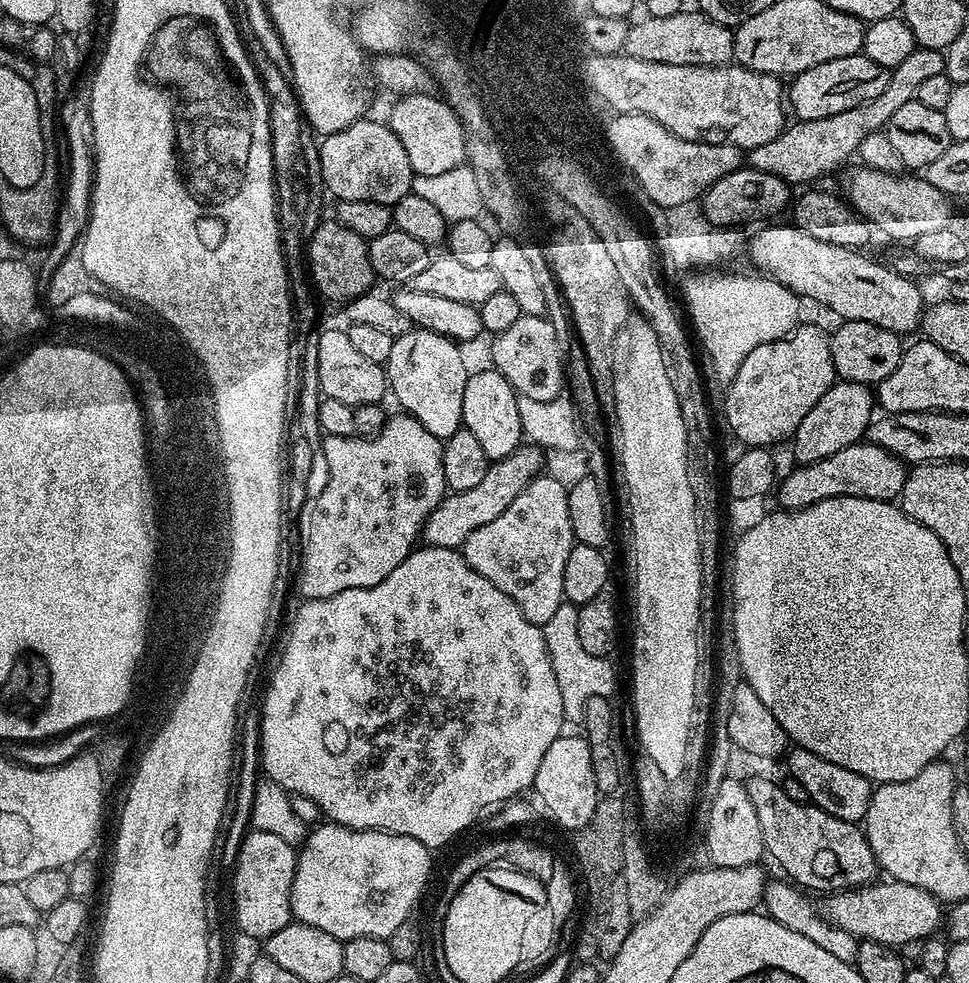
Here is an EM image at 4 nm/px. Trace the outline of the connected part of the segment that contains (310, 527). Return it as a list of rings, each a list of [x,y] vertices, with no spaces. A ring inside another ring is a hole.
[[[407,414],[399,415],[400,416],[389,415],[387,419],[385,419],[384,424],[380,427],[380,431],[371,438],[357,438],[356,436],[323,437],[325,454],[324,468],[326,472],[328,472],[328,481],[325,482],[324,489],[322,489],[317,496],[316,493],[309,495],[301,508],[298,521],[300,536],[298,584],[300,580],[300,592],[304,600],[330,598],[334,594],[342,594],[342,590],[369,588],[378,582],[382,582],[382,578],[386,578],[386,574],[390,574],[390,570],[394,570],[394,566],[398,566],[398,562],[405,560],[417,547],[418,541],[421,539],[424,531],[424,523],[428,521],[430,514],[438,507],[441,500],[444,499],[446,489],[444,486],[444,475],[442,474],[443,443],[437,436],[430,434],[430,430],[426,430],[426,426],[422,426],[422,422],[418,422],[414,417]]]

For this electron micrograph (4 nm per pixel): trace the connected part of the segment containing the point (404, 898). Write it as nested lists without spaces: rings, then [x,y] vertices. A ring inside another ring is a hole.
[[[321,822],[307,833],[306,839],[299,849],[296,858],[296,873],[292,883],[292,914],[301,924],[309,924],[318,930],[326,930],[326,934],[334,934],[334,938],[346,941],[350,938],[382,938],[388,940],[390,936],[398,930],[402,923],[410,920],[411,912],[415,910],[416,903],[420,900],[420,895],[424,892],[424,887],[428,884],[428,875],[432,872],[433,853],[422,842],[414,838],[406,838],[402,834],[393,832],[375,832],[374,830],[354,830],[341,824],[331,822]]]

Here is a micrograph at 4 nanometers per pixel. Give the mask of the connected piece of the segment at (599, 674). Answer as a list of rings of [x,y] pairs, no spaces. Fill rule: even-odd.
[[[567,602],[560,604],[558,610],[542,626],[544,641],[552,654],[555,678],[562,693],[562,704],[565,719],[569,722],[581,723],[584,718],[585,704],[594,697],[611,697],[616,686],[616,674],[612,660],[607,656],[589,654],[578,638],[579,607]]]

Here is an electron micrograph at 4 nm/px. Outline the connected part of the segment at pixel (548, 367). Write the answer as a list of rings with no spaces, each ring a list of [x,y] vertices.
[[[547,315],[525,316],[507,330],[495,333],[492,340],[491,367],[509,380],[519,395],[535,401],[550,402],[559,397],[564,384],[564,348]]]

